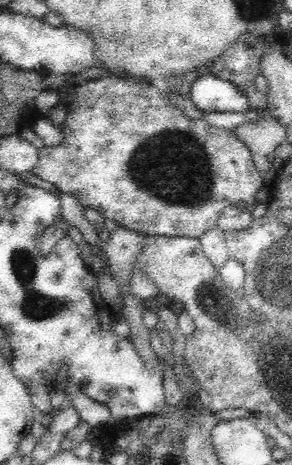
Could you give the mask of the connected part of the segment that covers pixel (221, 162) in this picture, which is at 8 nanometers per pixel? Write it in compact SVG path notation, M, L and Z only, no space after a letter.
M113 73L85 80L75 86L75 95L70 102L66 103L66 109L66 119L60 125L63 131L63 140L57 146L40 148L37 166L30 171L53 186L57 186L60 192L75 195L85 208L98 210L104 218L115 220L122 228L135 230L141 235L185 236L199 239L207 230L218 226L220 214L225 207L238 204L247 206L257 204L255 194L265 186L264 179L253 162L249 147L237 138L234 131L211 126L203 118L191 119L183 115L183 112L169 101L166 94L161 94L155 86L151 86L145 80L137 80L127 75L114 75Z

